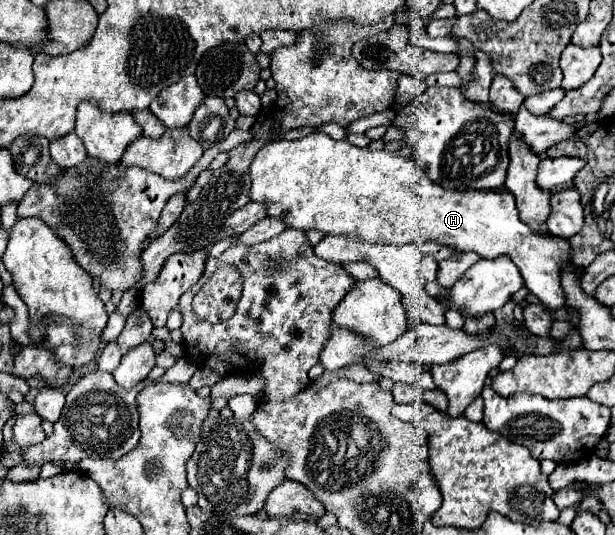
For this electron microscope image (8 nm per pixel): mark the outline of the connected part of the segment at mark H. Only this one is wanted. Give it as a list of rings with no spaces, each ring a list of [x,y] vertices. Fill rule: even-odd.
[[[310,133],[302,139],[270,141],[254,157],[250,165],[252,189],[250,201],[266,205],[268,217],[284,221],[286,227],[302,231],[322,231],[324,235],[350,235],[368,243],[404,245],[410,241],[440,241],[458,251],[474,251],[480,257],[494,259],[498,253],[508,255],[522,273],[524,285],[534,293],[548,309],[564,307],[564,293],[560,285],[560,265],[570,259],[570,243],[550,233],[534,233],[524,225],[516,211],[516,201],[510,191],[450,191],[440,189],[428,181],[412,157],[400,157],[388,151],[360,149],[346,139],[332,139],[326,133]]]

